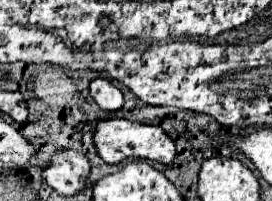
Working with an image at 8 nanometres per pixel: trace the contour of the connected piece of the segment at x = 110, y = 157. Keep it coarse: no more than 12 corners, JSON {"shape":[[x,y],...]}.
{"shape":[[100,120],[94,146],[106,164],[170,164],[174,140],[158,126]]}

